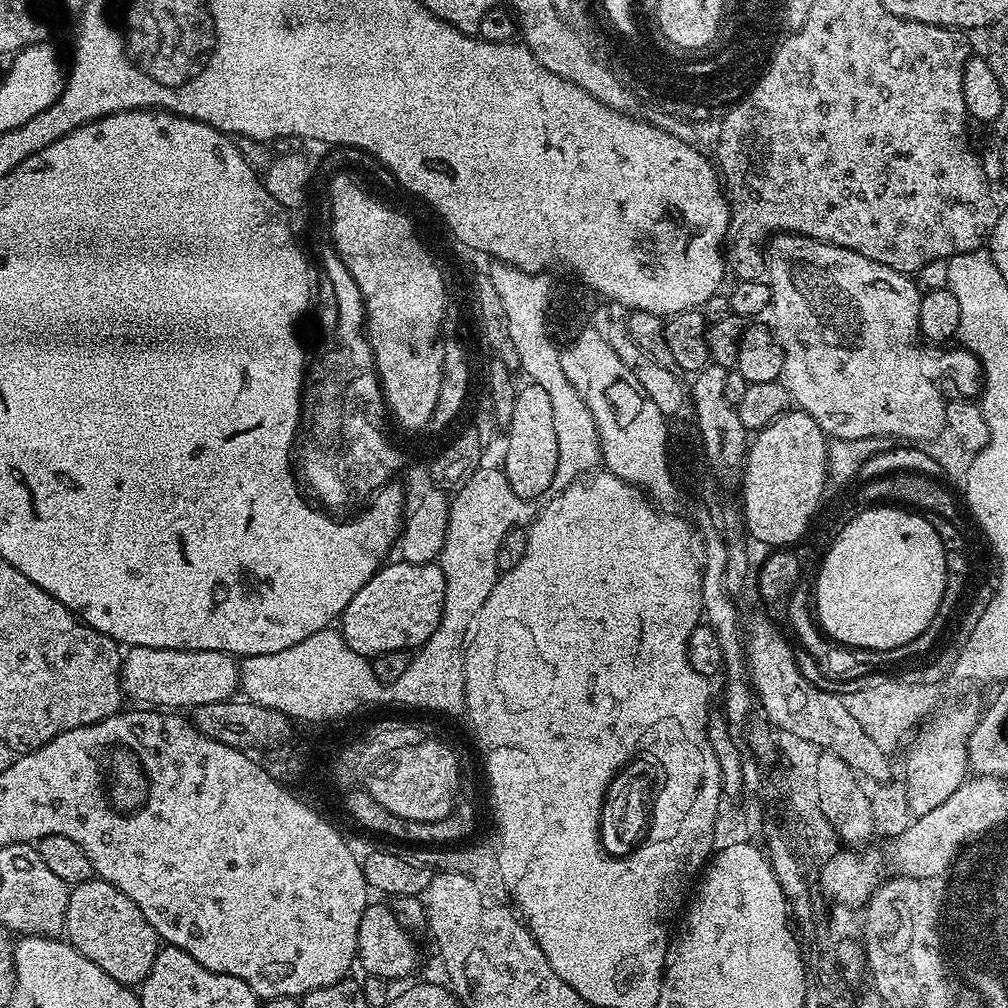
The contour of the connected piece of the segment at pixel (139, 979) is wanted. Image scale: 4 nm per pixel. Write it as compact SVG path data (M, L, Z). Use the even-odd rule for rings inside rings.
M99 878L84 880L69 891L64 927L68 943L94 962L94 966L102 966L102 970L106 970L106 974L119 984L143 984L162 947L160 937L154 926L146 922L142 910L138 910L122 890Z

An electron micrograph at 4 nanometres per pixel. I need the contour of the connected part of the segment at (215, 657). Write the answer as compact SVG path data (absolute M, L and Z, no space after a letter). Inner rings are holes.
M133 648L123 653L120 666L120 682L125 697L137 700L137 705L151 706L156 710L194 710L210 702L222 702L235 697L240 686L240 665L237 657L214 650L190 650L189 648Z

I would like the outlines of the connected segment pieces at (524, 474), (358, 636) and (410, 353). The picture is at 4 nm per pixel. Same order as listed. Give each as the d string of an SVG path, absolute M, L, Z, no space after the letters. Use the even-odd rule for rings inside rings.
M528 382L515 393L514 414L506 426L506 432L508 445L504 448L502 471L510 490L514 490L518 500L536 502L539 496L547 497L553 491L554 474L558 470L558 430L554 430L554 405L550 402L550 394L546 394L542 386Z
M385 563L358 594L350 598L344 615L338 620L338 631L350 650L365 658L390 650L408 652L421 648L438 630L444 613L446 578L439 563L392 563Z
M345 180L336 181L334 243L340 244L340 260L346 270L354 274L358 290L362 290L368 343L372 345L376 375L379 376L387 407L402 427L415 430L428 420L428 412L432 412L432 404L436 404L436 384L440 384L440 344L436 344L436 320L440 320L441 311L436 269L430 268L410 230L405 219L384 212L380 204L372 203L368 190Z

